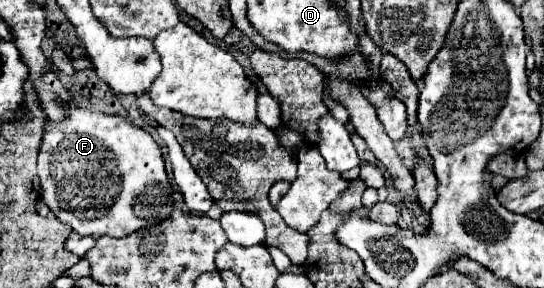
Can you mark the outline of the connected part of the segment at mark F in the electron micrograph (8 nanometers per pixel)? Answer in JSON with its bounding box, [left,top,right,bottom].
[38,111,172,237]

